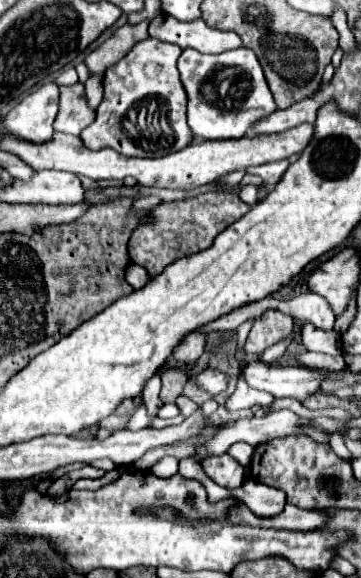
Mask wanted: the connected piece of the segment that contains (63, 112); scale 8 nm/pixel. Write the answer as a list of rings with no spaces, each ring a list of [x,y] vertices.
[[[80,82],[72,86],[60,86],[60,110],[54,122],[56,132],[80,136],[80,132],[94,120],[94,110],[88,108],[84,86]]]

